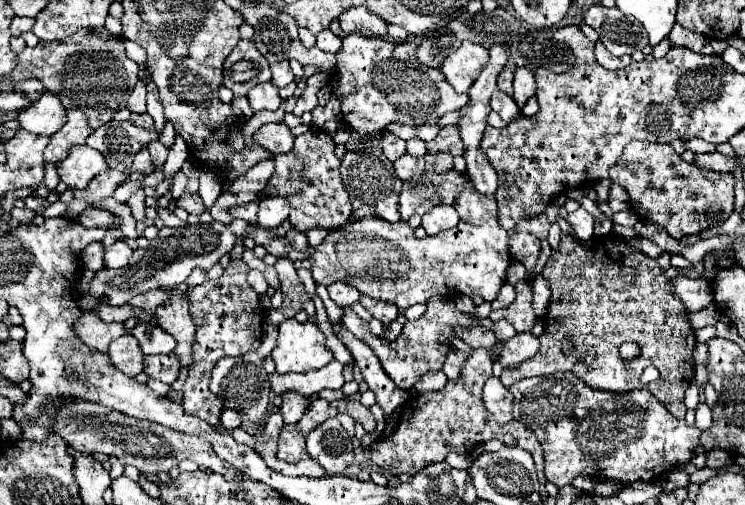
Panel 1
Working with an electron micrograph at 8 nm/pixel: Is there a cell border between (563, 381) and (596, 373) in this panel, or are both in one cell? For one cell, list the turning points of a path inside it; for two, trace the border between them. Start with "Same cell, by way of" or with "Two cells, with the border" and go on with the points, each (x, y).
Two cells, with the border (537, 376), (545, 376), (559, 371), (573, 372), (590, 388), (616, 393)

